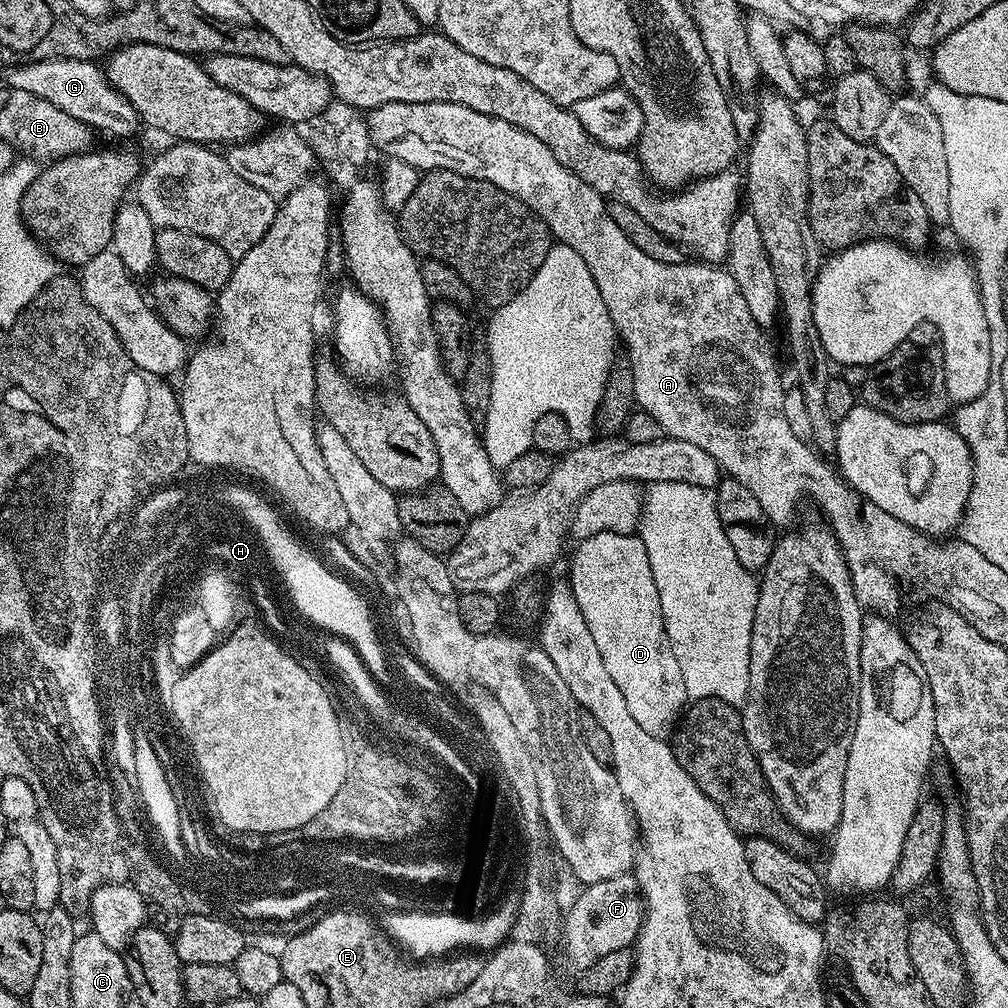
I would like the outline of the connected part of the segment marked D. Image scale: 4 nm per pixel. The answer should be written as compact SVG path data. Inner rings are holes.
M617 532L596 533L575 546L570 583L578 610L582 610L586 626L590 626L590 638L598 645L598 654L602 654L614 686L622 690L630 718L635 718L646 734L668 740L689 699L678 658L674 658L664 629L658 586L654 586L646 546L639 535L623 536Z

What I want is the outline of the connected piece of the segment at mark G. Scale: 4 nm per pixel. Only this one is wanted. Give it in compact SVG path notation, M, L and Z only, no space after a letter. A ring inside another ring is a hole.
M37 58L7 69L2 80L11 90L26 90L26 94L38 94L38 98L46 98L50 106L66 110L70 118L78 118L97 133L109 132L112 136L134 135L142 128L141 118L134 110L134 106L108 80L101 65L99 68L88 60L80 59Z

